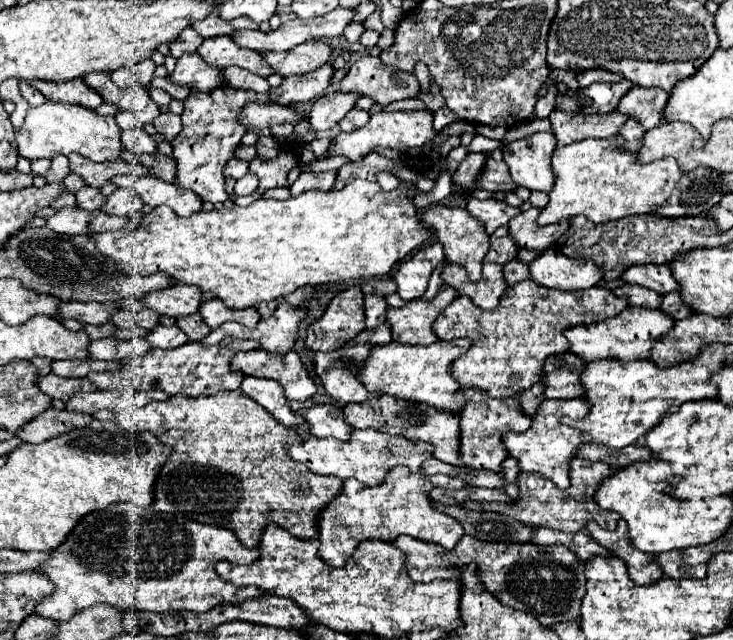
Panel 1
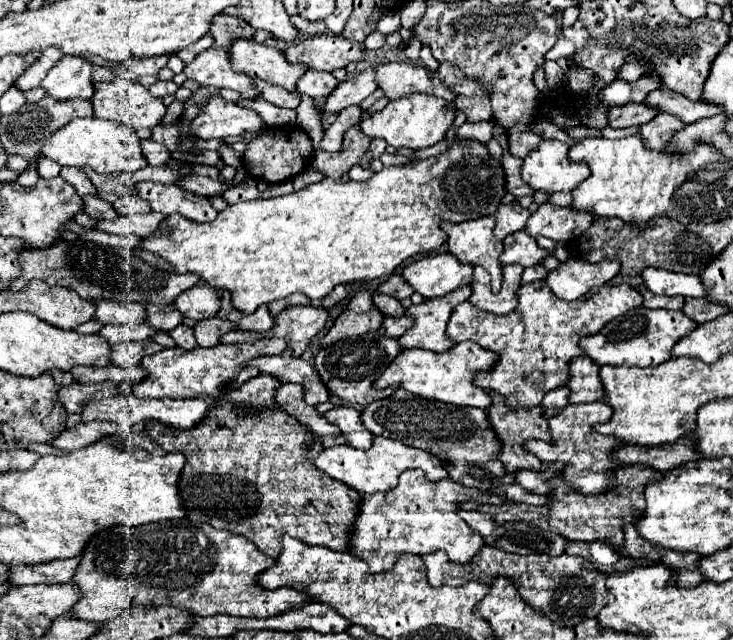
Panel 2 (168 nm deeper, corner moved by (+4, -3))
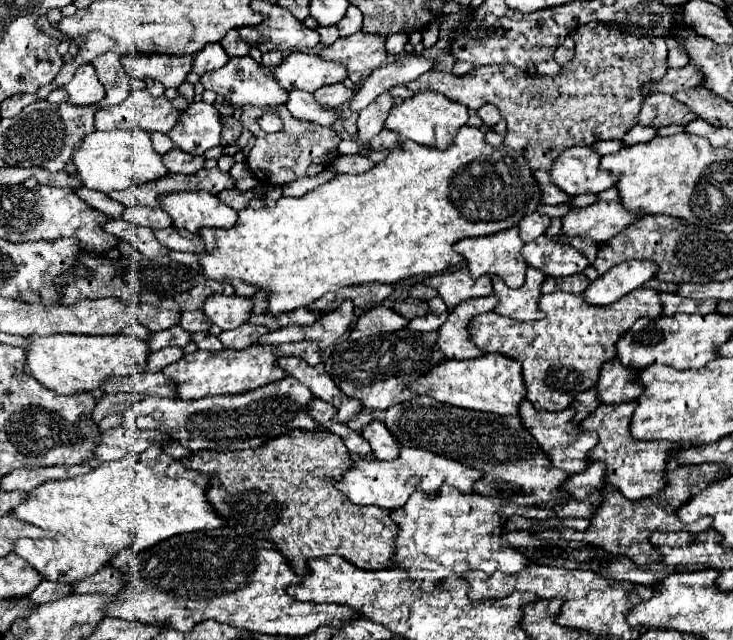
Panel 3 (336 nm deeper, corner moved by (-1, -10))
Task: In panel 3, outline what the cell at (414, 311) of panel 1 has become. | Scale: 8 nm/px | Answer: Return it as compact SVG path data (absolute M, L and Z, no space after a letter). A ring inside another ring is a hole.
M495 295L467 299L449 313L447 321L439 327L439 339L437 339L437 345L447 355L447 359L463 361L463 359L475 359L483 355L483 351L479 351L479 347L471 341L467 325L475 315L493 311L497 301L499 299Z

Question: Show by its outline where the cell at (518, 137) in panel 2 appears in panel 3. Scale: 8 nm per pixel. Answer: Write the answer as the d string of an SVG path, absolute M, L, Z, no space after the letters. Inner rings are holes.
M587 23L587 25L581 25L581 33L575 31L575 55L573 59L567 63L567 65L561 65L561 73L557 77L543 77L543 75L533 75L533 73L525 73L523 69L519 67L511 67L511 65L487 65L487 67L475 67L471 69L467 75L451 75L451 73L441 73L441 71L427 71L423 73L421 77L417 77L415 81L407 83L407 89L419 93L419 91L439 91L443 93L445 97L461 103L461 105L467 105L469 109L479 109L481 105L485 103L493 103L499 111L501 111L501 117L507 121L507 137L505 137L505 145L515 149L517 153L523 153L531 167L533 169L551 169L551 163L555 163L555 159L569 147L573 145L593 145L597 141L603 141L603 139L621 139L633 125L637 125L637 115L639 115L639 103L643 103L645 95L641 93L643 91L643 83L655 83L655 79L661 79L665 73L667 73L667 43L665 39L661 37L655 37L655 39L649 39L649 37L633 37L633 35L623 35L619 29L613 29L613 27L607 27L603 23Z

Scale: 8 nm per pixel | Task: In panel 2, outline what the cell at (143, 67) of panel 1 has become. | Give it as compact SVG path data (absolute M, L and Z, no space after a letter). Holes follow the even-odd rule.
M154 56L150 60L126 60L122 66L126 70L132 70L138 76L142 76L142 74L152 74L154 76L154 74L158 74L160 68L166 66L166 60L168 60L168 56Z

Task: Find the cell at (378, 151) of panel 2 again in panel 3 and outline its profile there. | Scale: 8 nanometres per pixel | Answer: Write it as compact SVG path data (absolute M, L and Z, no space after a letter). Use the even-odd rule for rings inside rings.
M383 129L379 135L375 135L371 141L369 141L369 147L371 149L393 149L397 145L399 137L393 133L393 131L387 131Z

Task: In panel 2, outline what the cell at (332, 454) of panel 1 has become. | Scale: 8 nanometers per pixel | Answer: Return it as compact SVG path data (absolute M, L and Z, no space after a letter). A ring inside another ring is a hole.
M374 436L374 444L368 450L356 450L350 446L334 446L334 448L324 448L316 458L314 466L322 470L326 476L344 482L346 486L358 490L360 494L376 494L376 492L386 492L398 484L398 476L408 470L408 468L420 468L424 470L428 480L444 480L448 478L446 468L442 462L424 450L410 448L406 444L400 444L390 438Z

